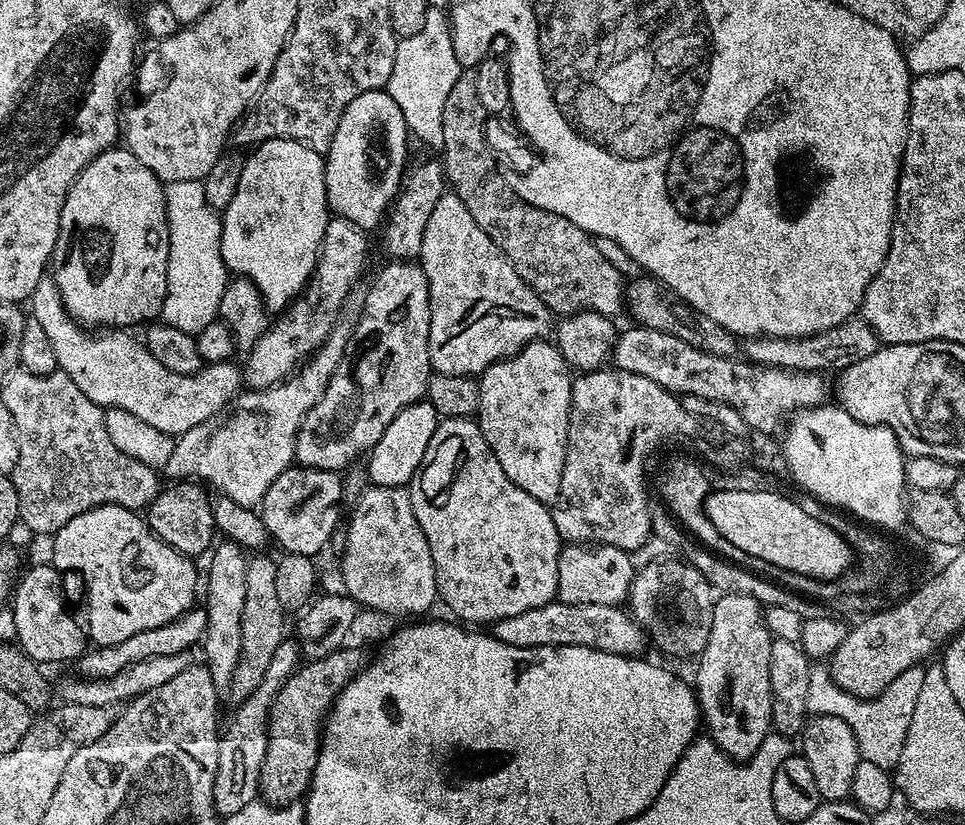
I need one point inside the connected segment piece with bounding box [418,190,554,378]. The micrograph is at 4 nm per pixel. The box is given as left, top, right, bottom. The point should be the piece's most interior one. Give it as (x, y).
(481, 310)

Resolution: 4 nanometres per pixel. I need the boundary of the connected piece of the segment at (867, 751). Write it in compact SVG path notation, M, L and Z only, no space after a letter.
M917 666L898 674L890 686L873 700L863 700L838 686L832 680L827 667L813 667L810 674L810 691L806 693L806 706L812 716L833 716L842 718L858 742L860 759L875 762L889 770L895 769L898 758L902 758L902 746L906 746L906 730L910 730L910 718L914 715L914 706L918 706L918 694L922 690L924 668Z

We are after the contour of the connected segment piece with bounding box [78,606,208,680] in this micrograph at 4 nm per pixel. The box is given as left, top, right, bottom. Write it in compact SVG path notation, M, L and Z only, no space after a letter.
M193 606L182 613L178 618L166 622L166 626L154 626L154 630L142 630L123 642L93 647L85 651L78 661L79 675L90 680L101 680L118 674L126 666L134 662L143 662L145 658L164 658L170 654L188 652L192 647L199 645L208 634L208 613L203 607Z

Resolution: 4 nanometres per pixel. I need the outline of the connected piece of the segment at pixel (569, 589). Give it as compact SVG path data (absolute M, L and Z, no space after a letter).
M568 544L560 549L556 595L567 604L620 606L629 599L633 575L634 567L629 553L623 552L621 548L605 544L595 546Z

